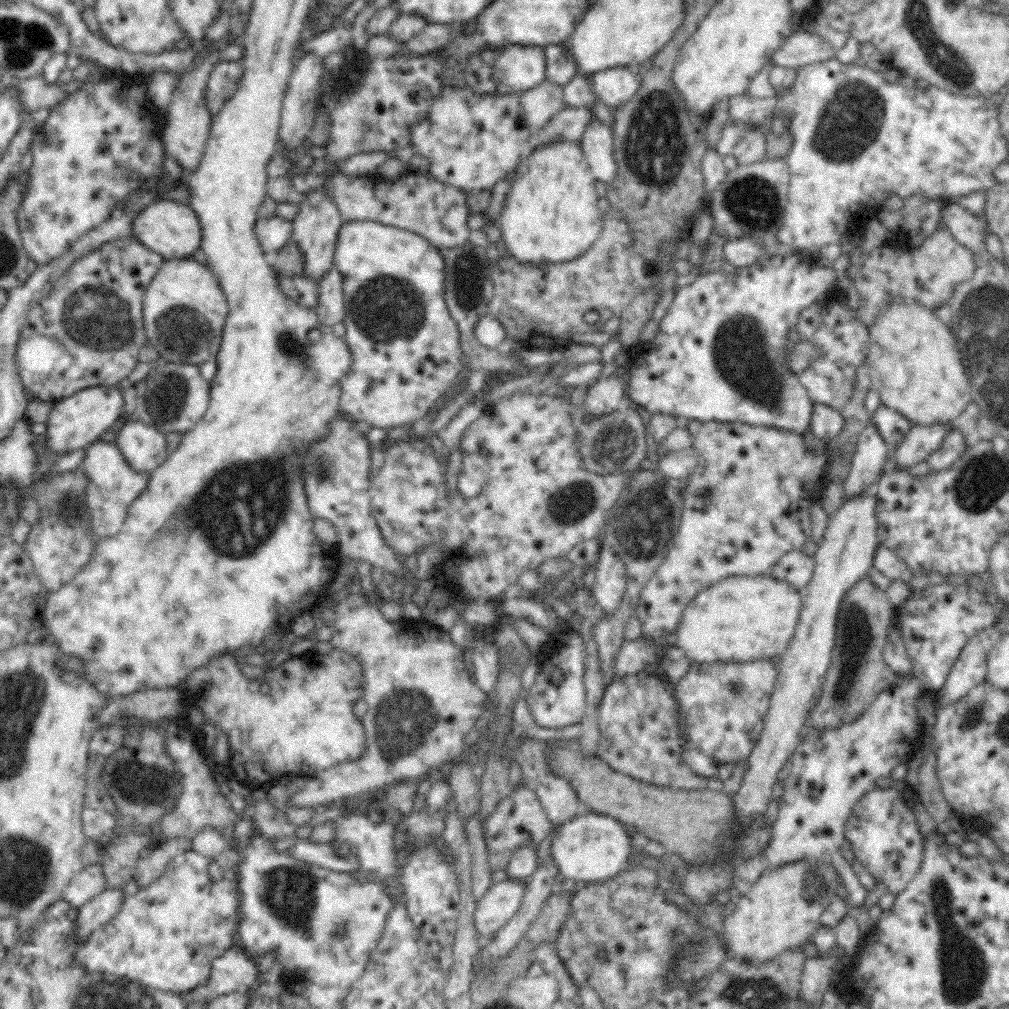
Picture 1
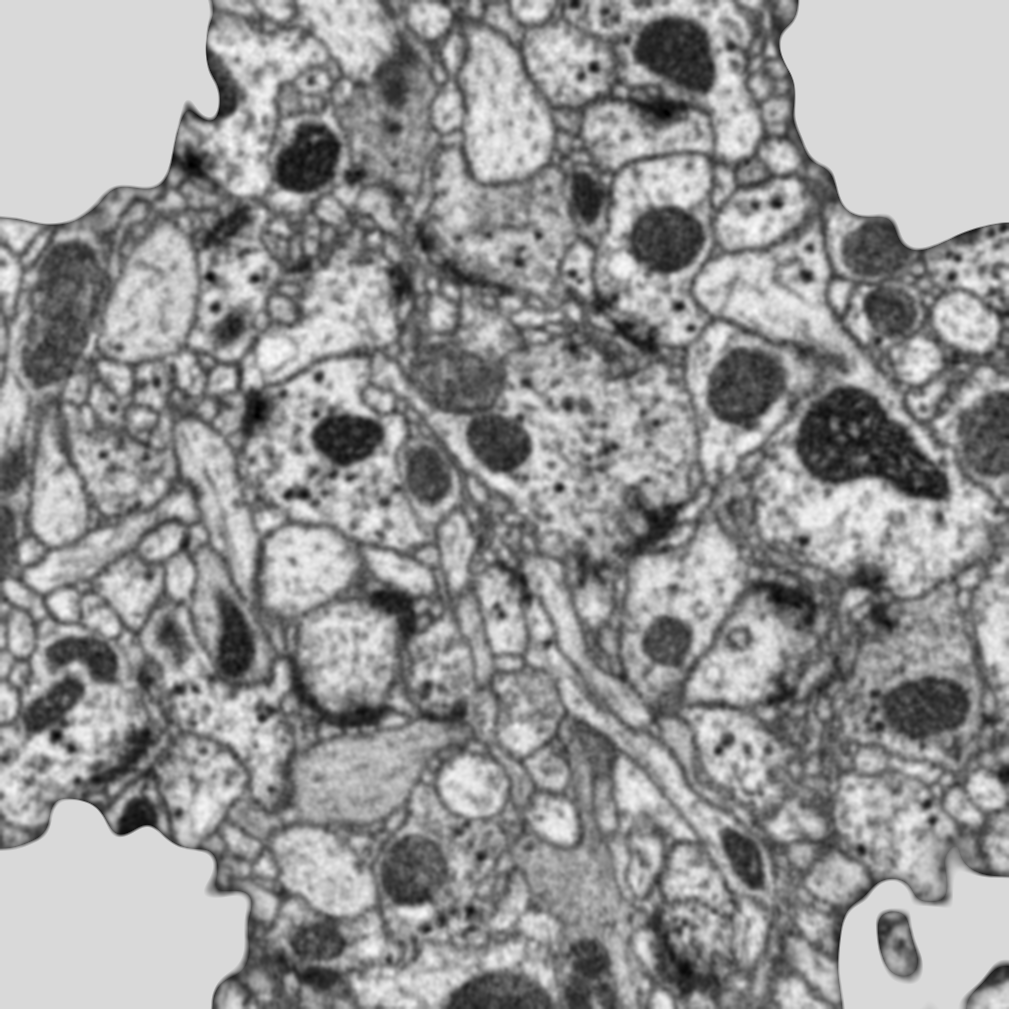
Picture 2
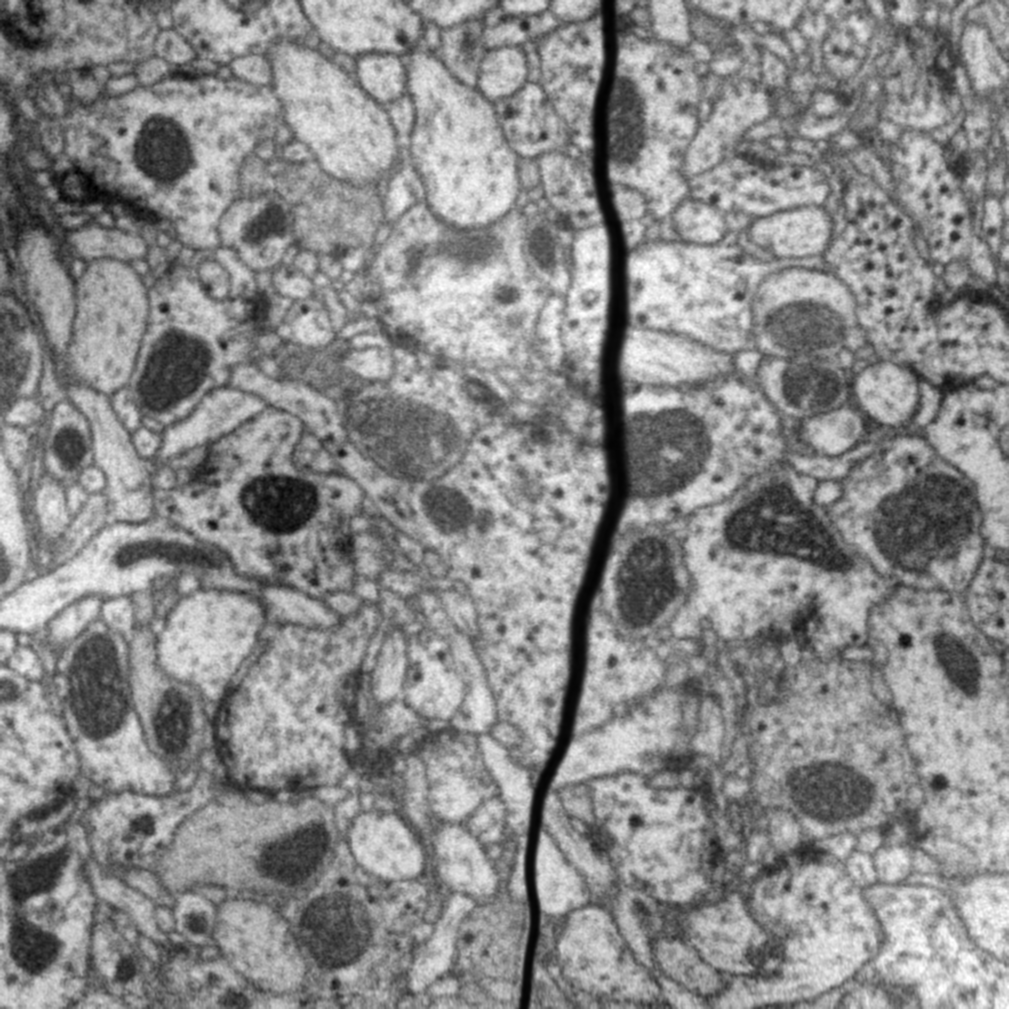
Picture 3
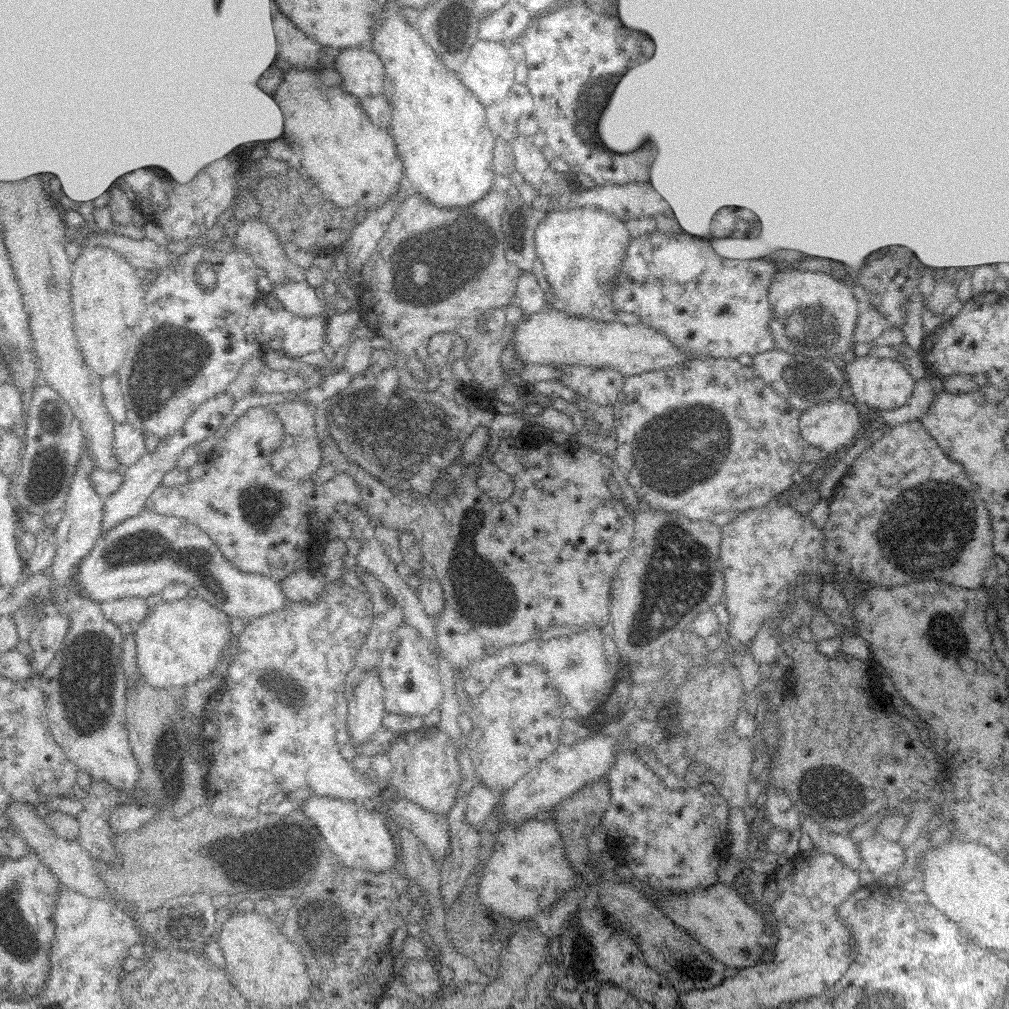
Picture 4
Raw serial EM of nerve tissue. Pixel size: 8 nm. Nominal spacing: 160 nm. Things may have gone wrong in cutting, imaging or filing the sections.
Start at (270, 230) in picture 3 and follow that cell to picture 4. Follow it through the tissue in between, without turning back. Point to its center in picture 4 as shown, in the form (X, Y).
(255, 236)

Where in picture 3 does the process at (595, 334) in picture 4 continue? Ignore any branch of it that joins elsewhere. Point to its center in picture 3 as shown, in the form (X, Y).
(653, 357)

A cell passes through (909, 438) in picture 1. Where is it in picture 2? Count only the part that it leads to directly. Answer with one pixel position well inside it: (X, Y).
(119, 377)

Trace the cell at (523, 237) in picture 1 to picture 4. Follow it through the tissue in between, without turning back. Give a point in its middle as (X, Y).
(441, 133)

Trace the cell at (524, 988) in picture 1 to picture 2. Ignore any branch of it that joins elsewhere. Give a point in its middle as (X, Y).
(537, 923)

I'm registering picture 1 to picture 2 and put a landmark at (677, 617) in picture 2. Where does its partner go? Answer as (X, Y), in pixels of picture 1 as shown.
(401, 688)

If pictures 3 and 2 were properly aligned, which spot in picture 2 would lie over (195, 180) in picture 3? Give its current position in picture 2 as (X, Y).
(240, 126)

